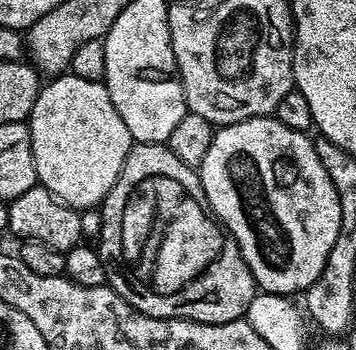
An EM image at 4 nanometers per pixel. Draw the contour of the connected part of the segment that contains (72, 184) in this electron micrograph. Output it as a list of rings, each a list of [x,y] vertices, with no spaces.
[[[60,74],[52,80],[43,85],[38,94],[38,98],[34,102],[32,107],[32,114],[27,121],[28,129],[30,130],[30,142],[32,143],[32,149],[34,150],[34,166],[36,167],[37,181],[48,192],[53,192],[57,200],[62,201],[64,204],[69,204],[70,207],[77,210],[85,210],[84,208],[95,209],[97,205],[104,201],[108,197],[108,191],[114,186],[114,182],[118,178],[118,174],[122,170],[124,160],[128,157],[128,152],[131,150],[134,143],[130,130],[126,130],[126,122],[122,122],[122,118],[118,114],[118,110],[114,106],[114,102],[110,98],[108,93],[108,87],[101,81],[87,81],[85,78],[76,77],[71,74]]]

